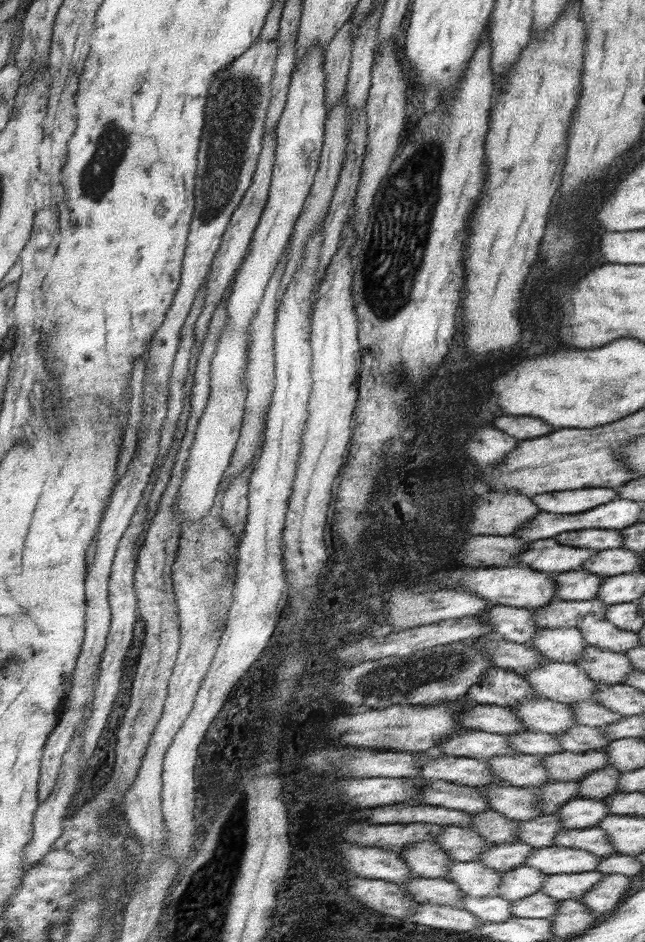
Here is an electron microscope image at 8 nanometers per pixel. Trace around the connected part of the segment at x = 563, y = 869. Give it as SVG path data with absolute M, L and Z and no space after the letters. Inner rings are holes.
M561 846L534 848L524 865L550 874L580 874L596 871L601 857L587 850L571 849Z

